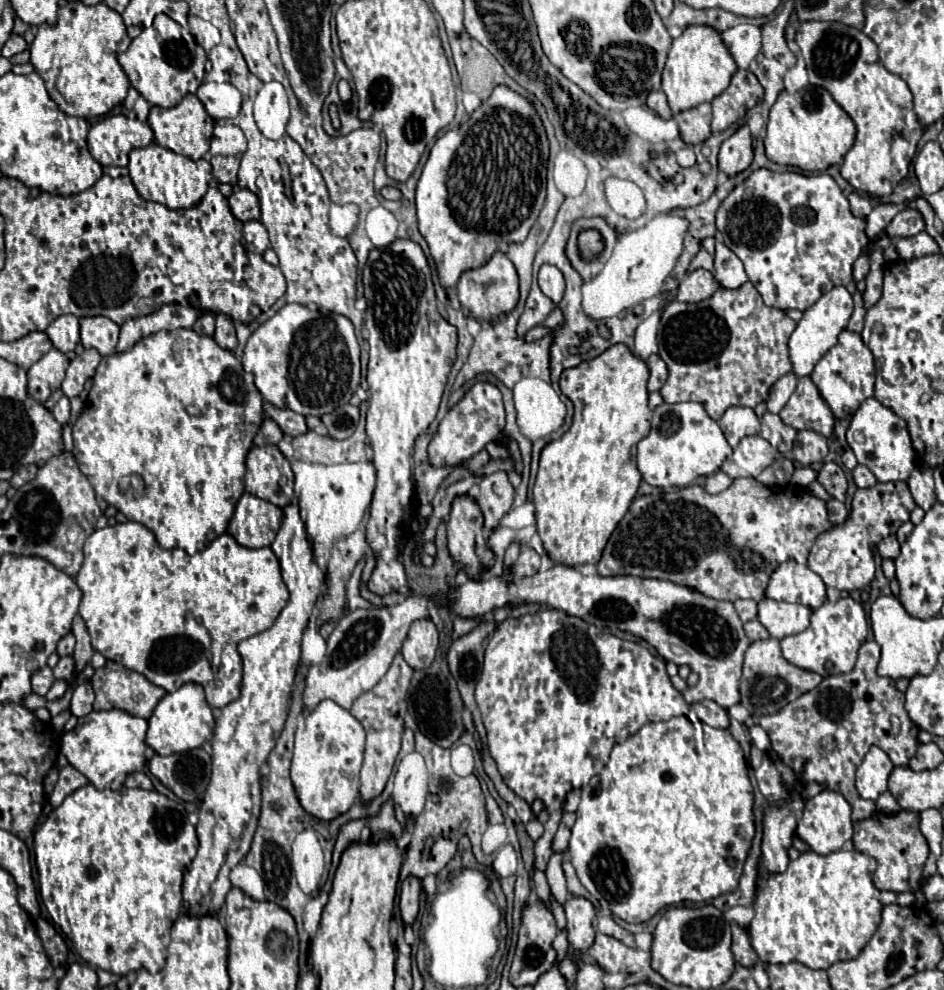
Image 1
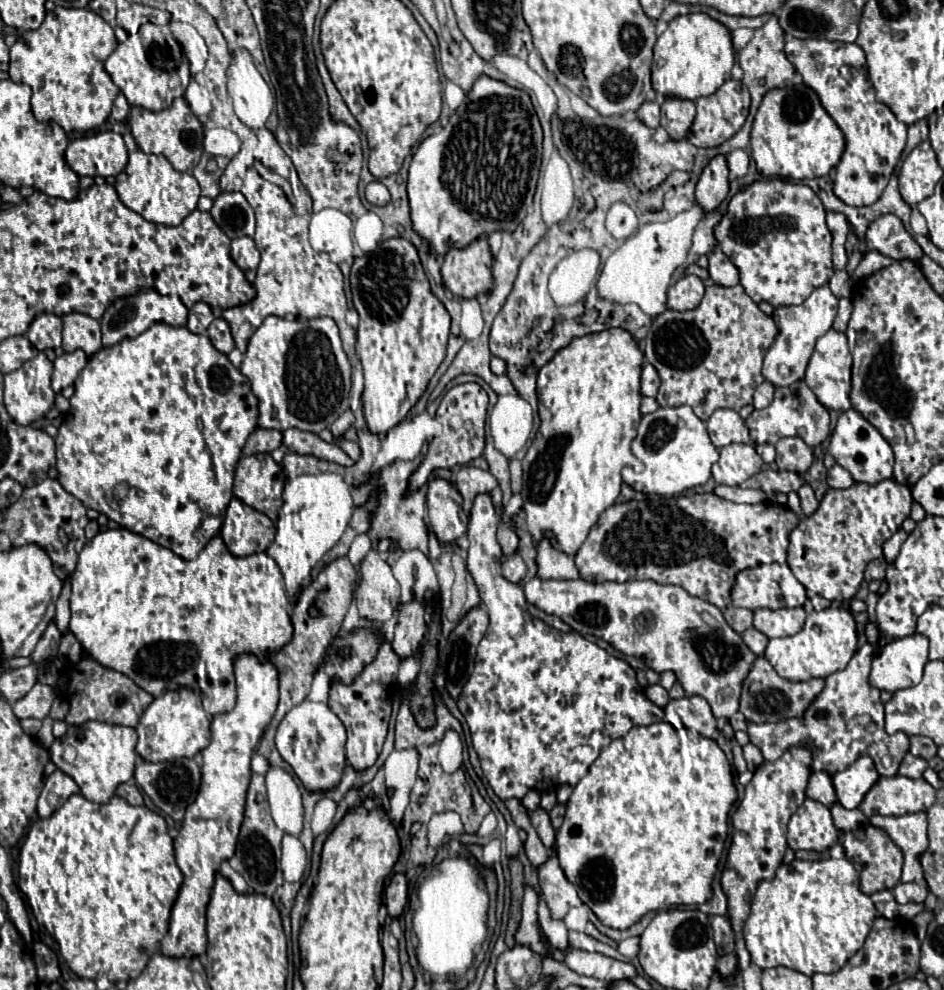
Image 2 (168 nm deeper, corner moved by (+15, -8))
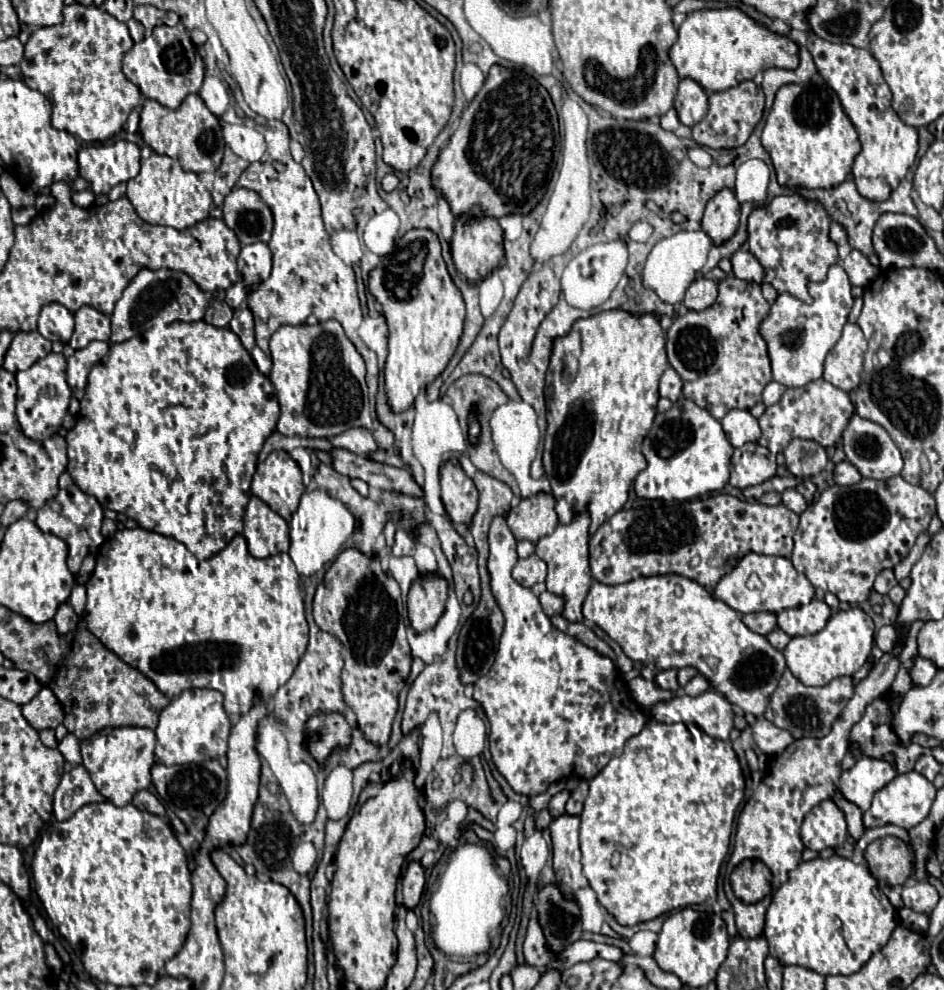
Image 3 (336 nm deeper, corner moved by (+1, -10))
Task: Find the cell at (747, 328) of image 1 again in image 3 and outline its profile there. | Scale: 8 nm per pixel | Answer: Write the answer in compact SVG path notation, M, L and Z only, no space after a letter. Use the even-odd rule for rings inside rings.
M729 274L719 282L719 296L713 306L677 316L667 330L667 358L683 378L683 396L691 398L717 420L733 408L753 408L761 402L765 384L771 382L767 344L757 330L767 312L769 302L763 298L761 286Z

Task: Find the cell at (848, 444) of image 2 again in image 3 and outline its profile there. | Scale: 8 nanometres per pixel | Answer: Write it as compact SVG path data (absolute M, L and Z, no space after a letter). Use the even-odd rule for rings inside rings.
M853 414L849 426L843 432L843 450L847 456L847 462L851 462L863 478L875 478L875 480L887 480L901 474L903 458L899 454L899 448L891 440L891 436L881 428L879 424L861 418L859 414Z

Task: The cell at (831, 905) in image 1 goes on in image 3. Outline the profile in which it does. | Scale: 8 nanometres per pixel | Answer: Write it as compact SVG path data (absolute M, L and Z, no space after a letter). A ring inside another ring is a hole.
M833 854L831 858L815 858L801 862L789 872L787 882L773 894L771 906L765 918L765 938L769 942L769 954L783 966L797 964L817 974L855 974L875 952L879 952L891 938L897 926L897 912L889 898L879 890L875 876L867 864L855 864L849 858Z

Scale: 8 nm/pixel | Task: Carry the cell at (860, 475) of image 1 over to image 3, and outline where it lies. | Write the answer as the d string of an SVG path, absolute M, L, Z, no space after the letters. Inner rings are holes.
M843 460L843 462L839 462L839 464L835 466L835 470L833 470L833 480L835 480L835 484L839 484L839 486L851 486L851 484L857 484L857 482L861 480L861 474L859 474L859 470L857 470L851 462Z

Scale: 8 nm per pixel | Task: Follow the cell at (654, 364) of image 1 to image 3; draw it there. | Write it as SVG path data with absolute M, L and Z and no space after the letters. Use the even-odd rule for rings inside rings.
M667 368L659 382L659 394L663 398L669 398L671 402L677 402L677 398L681 396L681 386L683 386L683 380L679 378L679 374L673 368Z

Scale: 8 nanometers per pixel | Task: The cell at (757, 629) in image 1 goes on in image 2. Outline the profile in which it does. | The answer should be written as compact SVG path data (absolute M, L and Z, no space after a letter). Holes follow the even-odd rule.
M747 628L747 630L741 634L741 638L743 638L743 642L745 642L757 656L763 654L763 650L765 650L765 646L767 646L767 642L769 642L769 638L767 638L765 634L761 634L759 630L755 630L755 628Z

